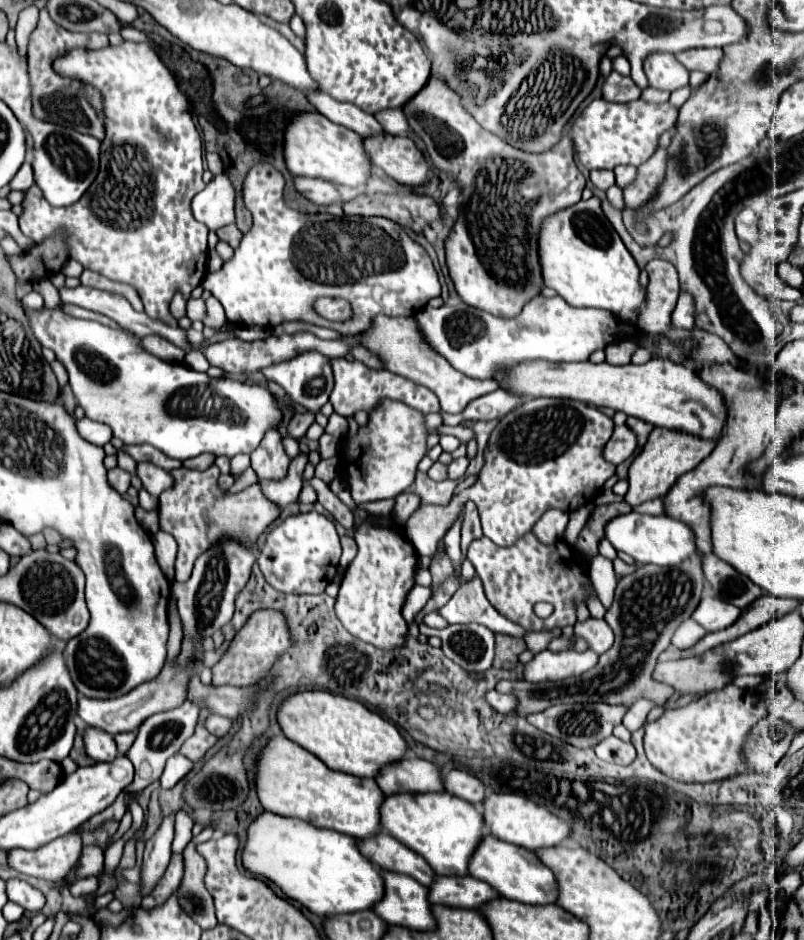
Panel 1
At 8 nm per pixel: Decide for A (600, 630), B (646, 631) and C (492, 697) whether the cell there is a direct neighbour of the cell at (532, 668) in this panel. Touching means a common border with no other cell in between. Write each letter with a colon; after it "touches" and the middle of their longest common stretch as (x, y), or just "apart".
A: touches (593, 652)
B: touches (563, 679)
C: apart

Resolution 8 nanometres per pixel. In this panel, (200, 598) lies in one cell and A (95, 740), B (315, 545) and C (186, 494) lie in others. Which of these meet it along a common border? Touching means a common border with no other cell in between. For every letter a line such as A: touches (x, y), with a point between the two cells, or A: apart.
A: touches (101, 730)
B: touches (257, 554)
C: touches (197, 558)

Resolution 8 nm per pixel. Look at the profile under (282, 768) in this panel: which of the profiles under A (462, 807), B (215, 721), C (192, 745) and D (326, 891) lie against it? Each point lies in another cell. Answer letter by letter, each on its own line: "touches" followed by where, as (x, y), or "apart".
A: touches (380, 813)
B: apart
C: apart
D: touches (312, 824)

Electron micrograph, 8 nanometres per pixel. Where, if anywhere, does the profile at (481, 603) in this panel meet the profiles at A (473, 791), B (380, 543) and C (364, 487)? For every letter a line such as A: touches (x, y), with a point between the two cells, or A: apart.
A: apart
B: apart
C: apart

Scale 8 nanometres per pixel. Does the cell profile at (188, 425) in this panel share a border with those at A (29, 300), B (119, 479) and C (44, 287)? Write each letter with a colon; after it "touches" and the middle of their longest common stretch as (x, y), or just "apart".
A: touches (34, 310)
B: apart
C: touches (51, 310)

